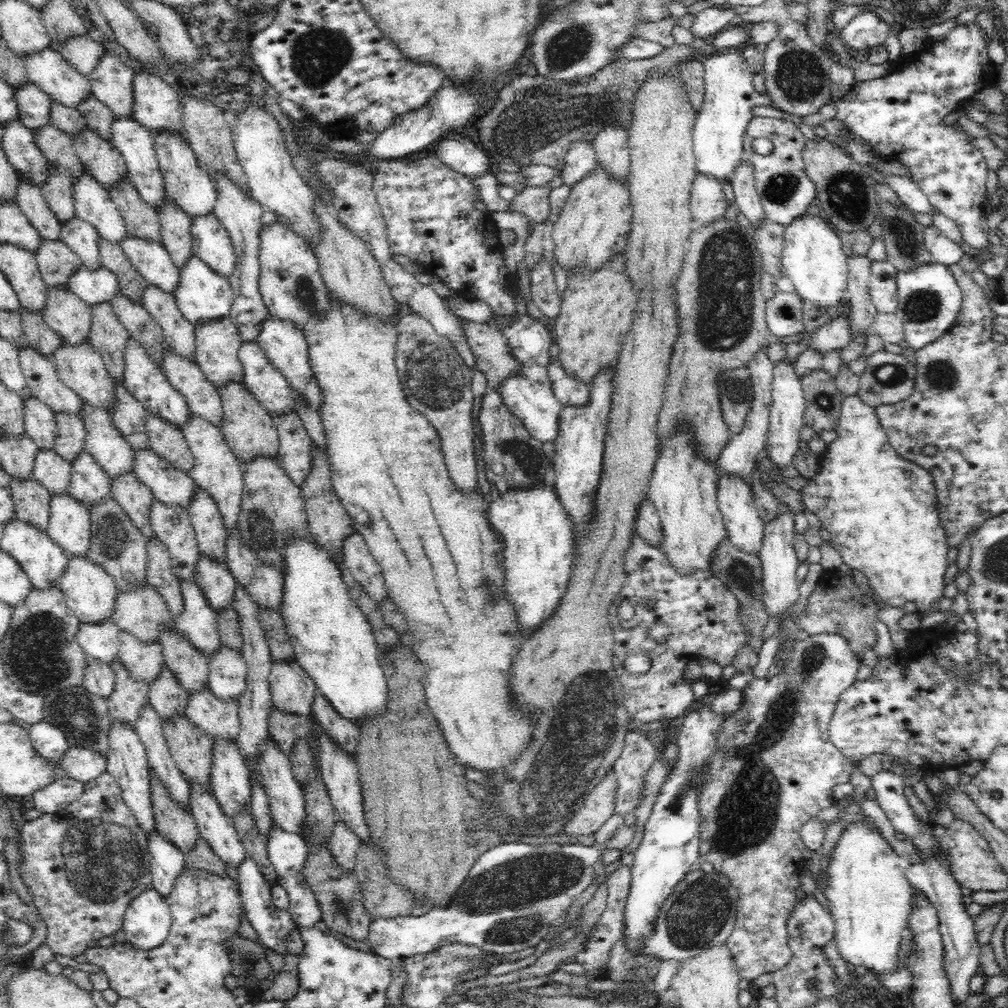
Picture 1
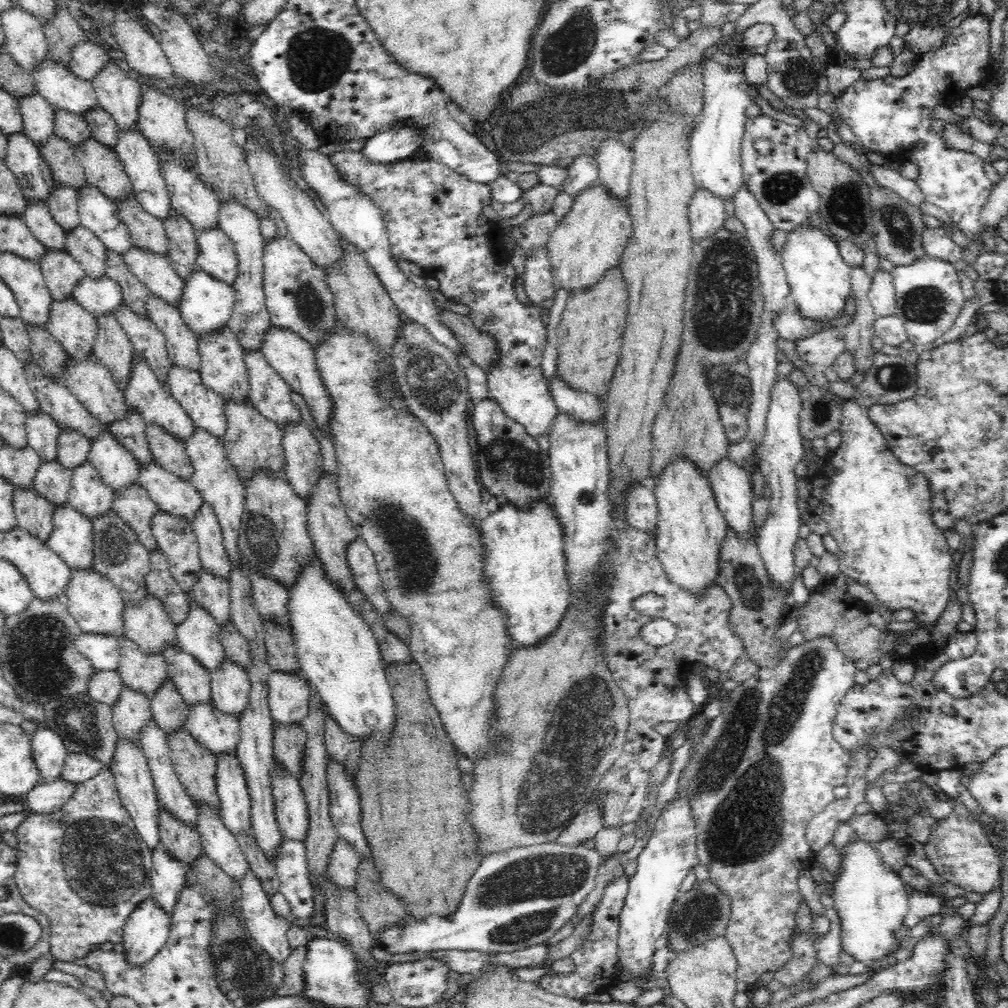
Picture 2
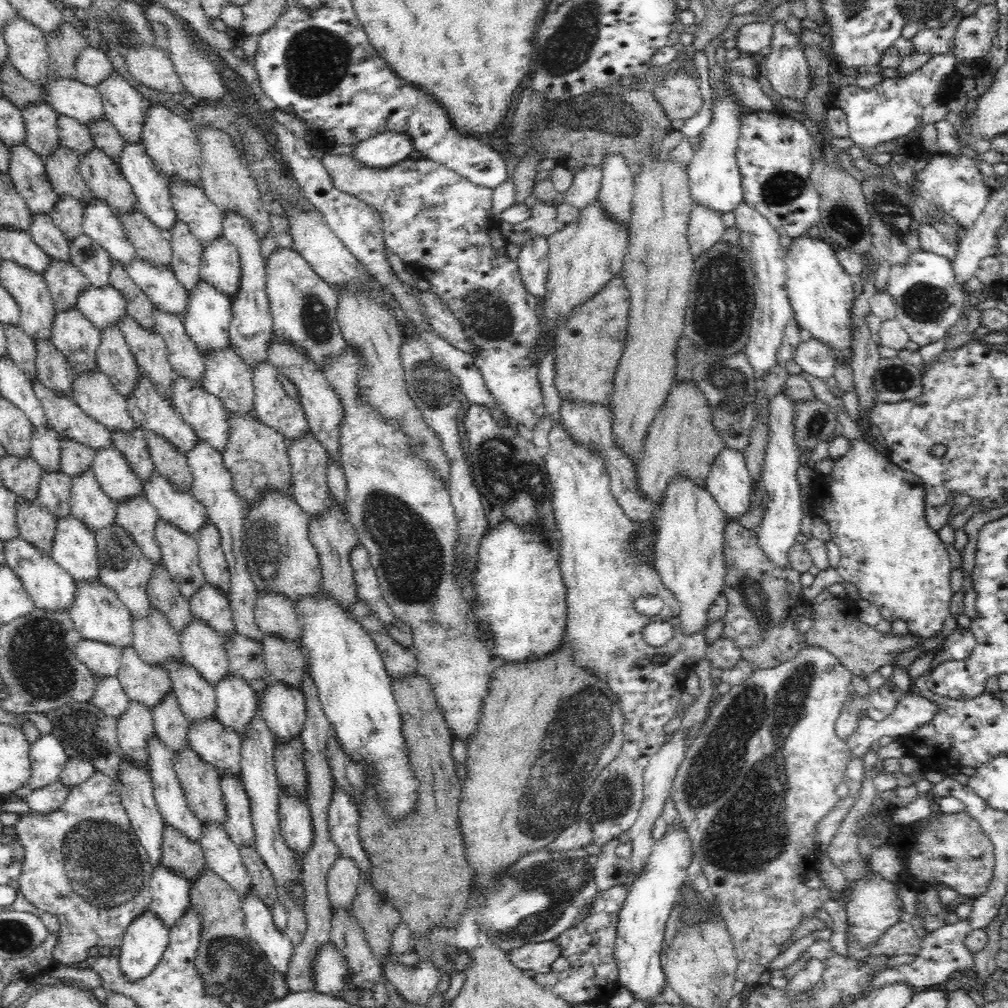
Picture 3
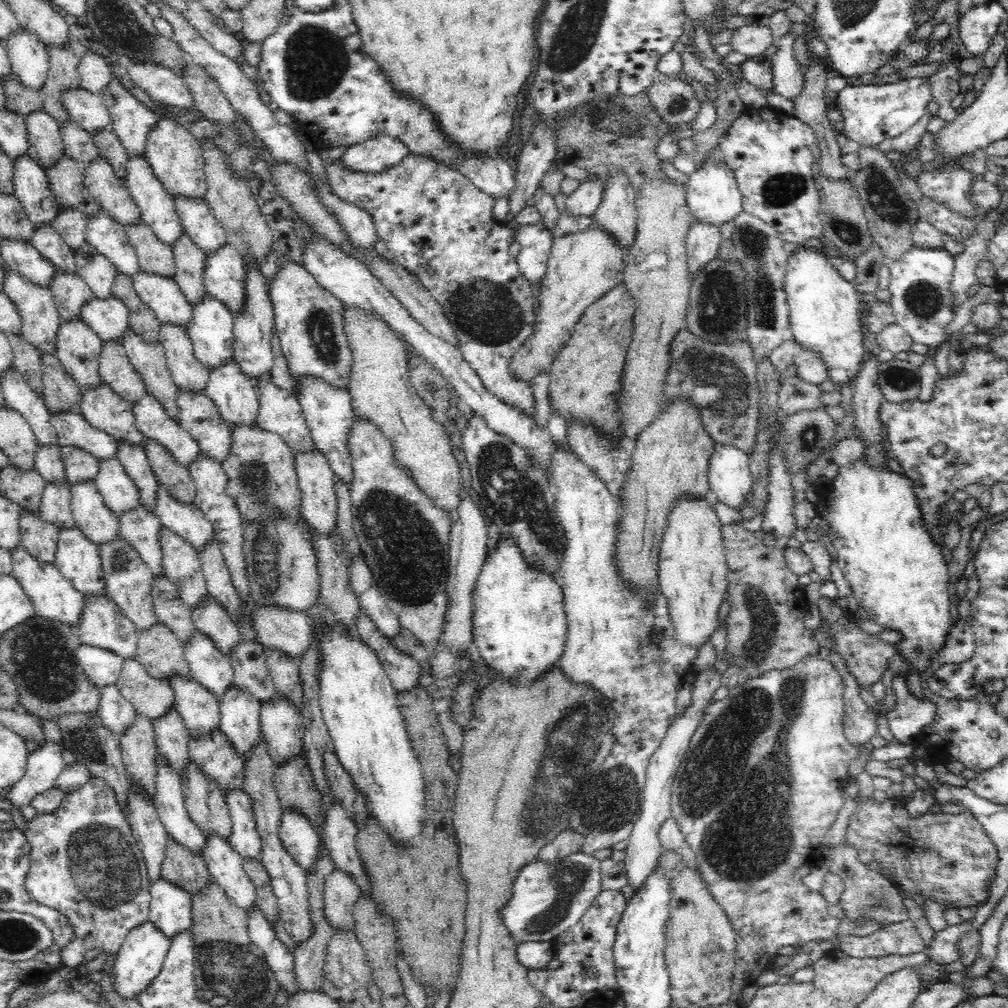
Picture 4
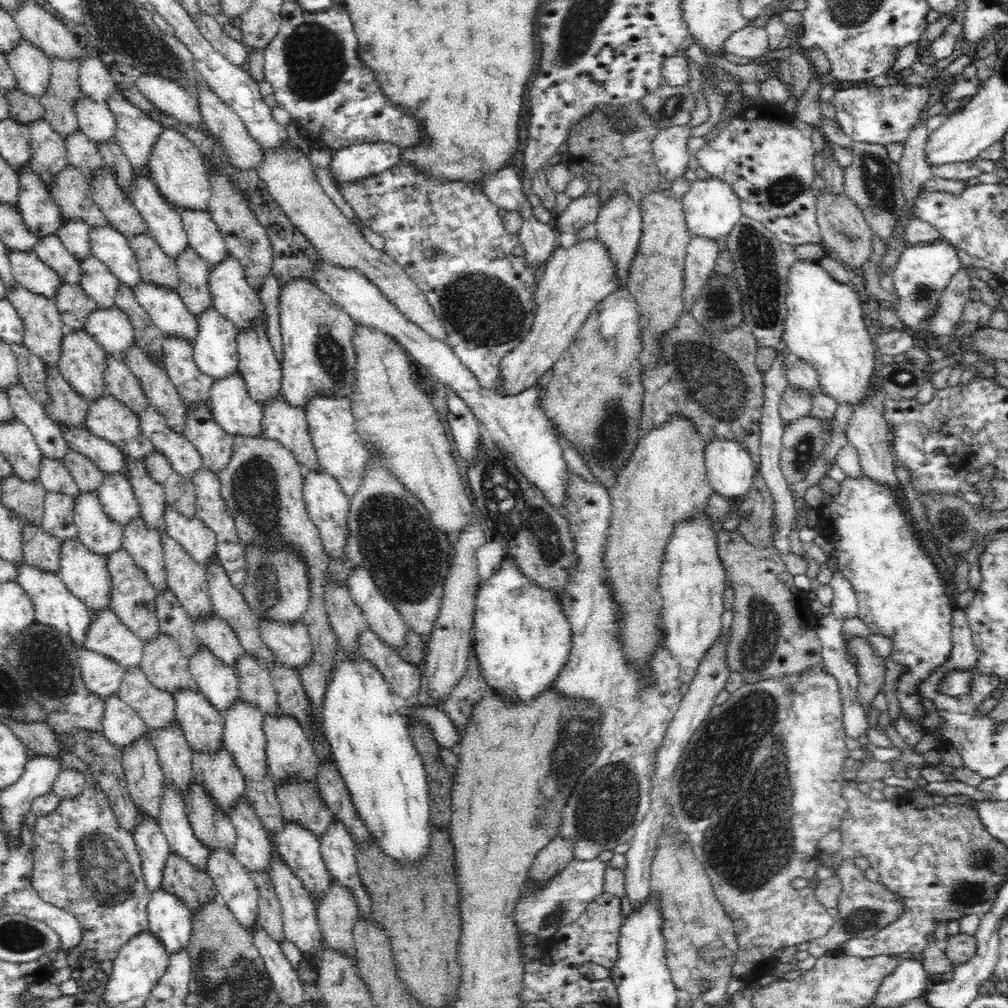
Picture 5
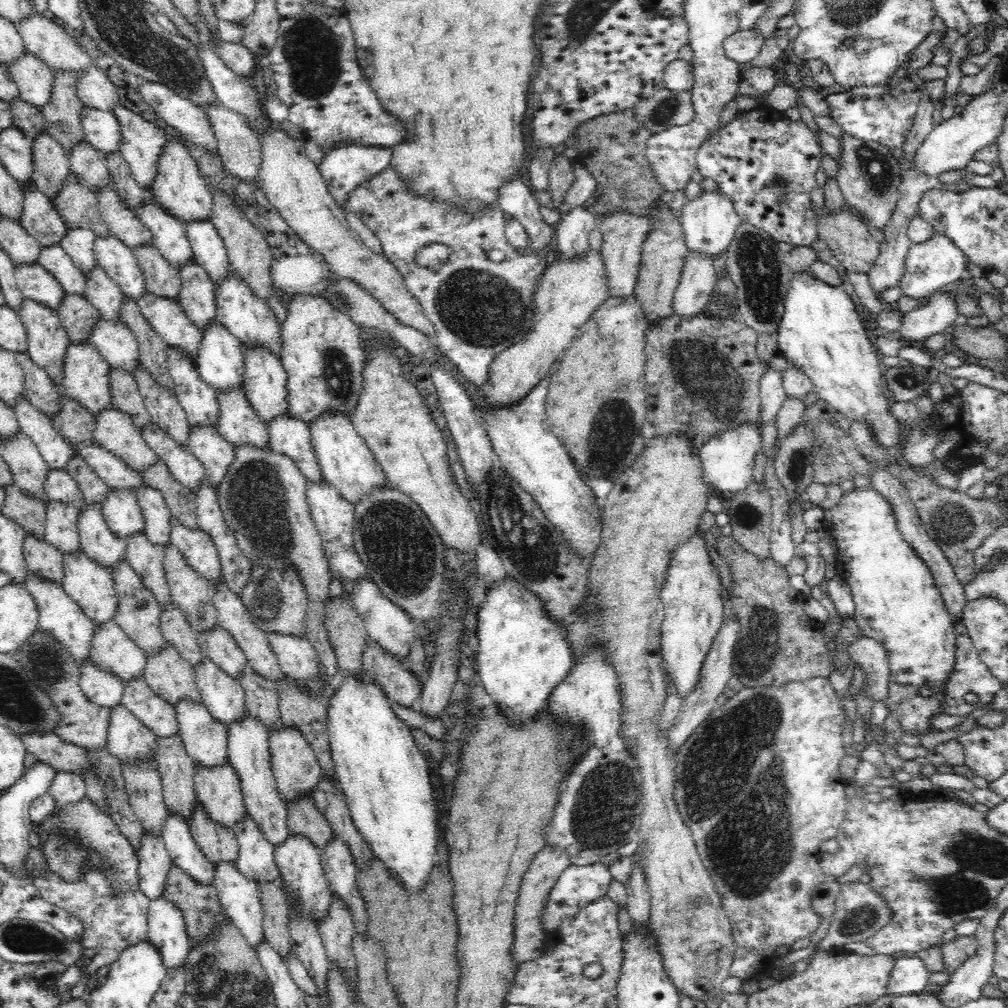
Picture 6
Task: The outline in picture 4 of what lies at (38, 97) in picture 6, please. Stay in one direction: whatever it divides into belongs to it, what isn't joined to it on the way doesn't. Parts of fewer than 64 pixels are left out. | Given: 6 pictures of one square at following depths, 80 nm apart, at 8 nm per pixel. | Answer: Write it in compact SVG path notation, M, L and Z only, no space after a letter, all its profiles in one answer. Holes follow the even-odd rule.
M21 26L8 36L6 46L12 71L19 82L27 88L40 90L49 72L47 45Z

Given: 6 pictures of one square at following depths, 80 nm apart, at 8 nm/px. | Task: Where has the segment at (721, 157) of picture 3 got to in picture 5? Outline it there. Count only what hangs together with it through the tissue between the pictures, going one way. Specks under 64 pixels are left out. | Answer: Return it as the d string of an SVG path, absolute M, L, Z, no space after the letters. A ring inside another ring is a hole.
M717 176L707 180L696 180L690 185L690 190L682 197L682 205L686 211L686 227L690 231L690 238L694 235L722 242L727 240L733 226L741 219L740 199L734 193L732 186L723 182Z

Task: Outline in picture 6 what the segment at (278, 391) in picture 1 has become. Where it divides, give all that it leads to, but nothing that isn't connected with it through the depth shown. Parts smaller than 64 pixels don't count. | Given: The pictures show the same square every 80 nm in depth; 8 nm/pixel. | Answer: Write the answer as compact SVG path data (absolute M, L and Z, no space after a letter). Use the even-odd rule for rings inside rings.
M290 412L284 413L267 424L267 431L268 442L272 450L290 457L307 481L315 483L324 479L320 463L312 446L309 426L304 421L292 416Z

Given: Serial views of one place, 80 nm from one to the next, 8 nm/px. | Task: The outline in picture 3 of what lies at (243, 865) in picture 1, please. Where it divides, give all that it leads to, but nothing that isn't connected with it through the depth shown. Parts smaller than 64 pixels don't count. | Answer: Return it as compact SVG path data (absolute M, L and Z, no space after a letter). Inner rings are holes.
M250 887L241 900L245 925L250 938L263 950L269 963L285 977L294 945L276 927L270 907Z

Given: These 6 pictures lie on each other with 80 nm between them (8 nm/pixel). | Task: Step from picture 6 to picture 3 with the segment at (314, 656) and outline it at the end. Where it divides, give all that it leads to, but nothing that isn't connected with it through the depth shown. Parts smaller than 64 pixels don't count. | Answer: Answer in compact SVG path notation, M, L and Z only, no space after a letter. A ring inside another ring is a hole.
M260 592L255 603L255 621L265 635L278 635L278 637L296 643L299 646L301 639L301 624L295 613L295 604L282 594Z

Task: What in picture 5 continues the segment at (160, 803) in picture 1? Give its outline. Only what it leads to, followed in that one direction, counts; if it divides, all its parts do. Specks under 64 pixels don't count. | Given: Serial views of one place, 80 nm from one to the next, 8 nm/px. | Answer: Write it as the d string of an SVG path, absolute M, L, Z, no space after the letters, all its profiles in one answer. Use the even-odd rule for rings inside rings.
M174 852L168 855L165 862L161 887L178 895L192 911L192 918L199 906L214 898L217 893L207 871L198 871L198 867Z

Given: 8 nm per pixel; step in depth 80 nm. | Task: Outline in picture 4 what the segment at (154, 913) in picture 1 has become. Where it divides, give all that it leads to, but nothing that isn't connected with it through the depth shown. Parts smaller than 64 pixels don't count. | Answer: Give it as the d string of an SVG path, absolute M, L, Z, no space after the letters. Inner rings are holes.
M150 920L132 929L126 935L120 950L116 953L113 964L113 984L116 993L127 1000L138 1000L139 992L146 990L152 979L159 975L170 943L170 939L164 935L164 931L154 926L154 923Z

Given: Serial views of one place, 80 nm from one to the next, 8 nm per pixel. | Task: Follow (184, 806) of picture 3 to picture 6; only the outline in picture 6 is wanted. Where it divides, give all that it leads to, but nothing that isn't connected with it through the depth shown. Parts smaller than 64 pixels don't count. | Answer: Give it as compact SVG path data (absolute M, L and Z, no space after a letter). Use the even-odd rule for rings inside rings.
M168 811L160 835L174 864L188 873L196 882L212 884L215 866L200 852L188 821L182 819L178 813Z

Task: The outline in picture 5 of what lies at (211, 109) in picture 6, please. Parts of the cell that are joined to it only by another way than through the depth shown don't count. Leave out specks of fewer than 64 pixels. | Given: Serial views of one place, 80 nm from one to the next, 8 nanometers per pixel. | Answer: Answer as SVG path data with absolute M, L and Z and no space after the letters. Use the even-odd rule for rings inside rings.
M204 80L200 82L196 91L196 94L193 95L198 100L198 109L202 114L202 119L208 130L222 143L230 163L241 172L254 170L253 168L256 168L263 160L263 148L249 135L248 129L240 116L230 106L227 106Z

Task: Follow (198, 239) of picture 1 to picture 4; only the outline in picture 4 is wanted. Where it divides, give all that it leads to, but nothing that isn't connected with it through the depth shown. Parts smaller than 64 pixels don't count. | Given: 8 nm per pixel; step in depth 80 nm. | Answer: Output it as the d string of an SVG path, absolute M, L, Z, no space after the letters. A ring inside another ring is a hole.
M224 243L218 250L207 254L203 272L206 292L224 303L234 318L240 314L246 298L245 266L242 255L232 245Z

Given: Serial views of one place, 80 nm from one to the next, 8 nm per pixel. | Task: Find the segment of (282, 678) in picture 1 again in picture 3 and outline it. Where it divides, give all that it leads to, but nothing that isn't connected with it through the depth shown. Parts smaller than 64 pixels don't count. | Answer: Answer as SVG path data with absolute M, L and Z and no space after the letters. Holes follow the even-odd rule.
M274 679L264 693L262 715L276 743L298 737L306 718L306 697L302 688Z

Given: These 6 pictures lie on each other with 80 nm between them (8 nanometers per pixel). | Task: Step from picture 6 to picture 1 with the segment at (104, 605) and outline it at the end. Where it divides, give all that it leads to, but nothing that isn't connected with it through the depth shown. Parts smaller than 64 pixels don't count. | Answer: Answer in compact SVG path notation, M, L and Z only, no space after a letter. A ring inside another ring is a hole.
M70 493L53 494L49 502L47 534L68 558L87 556L92 540L91 514L84 503Z

